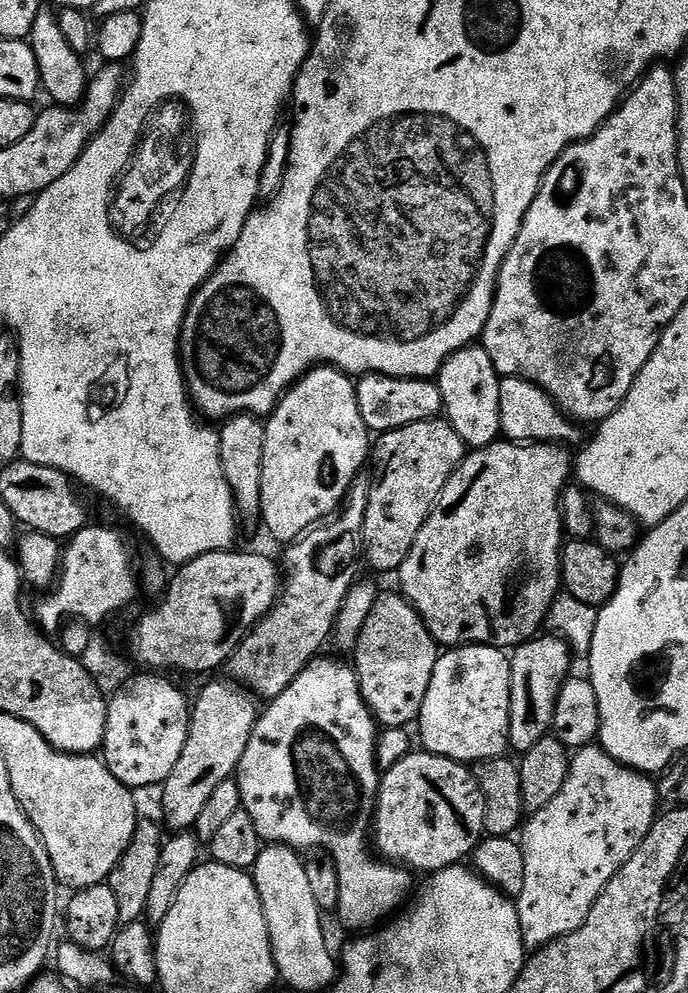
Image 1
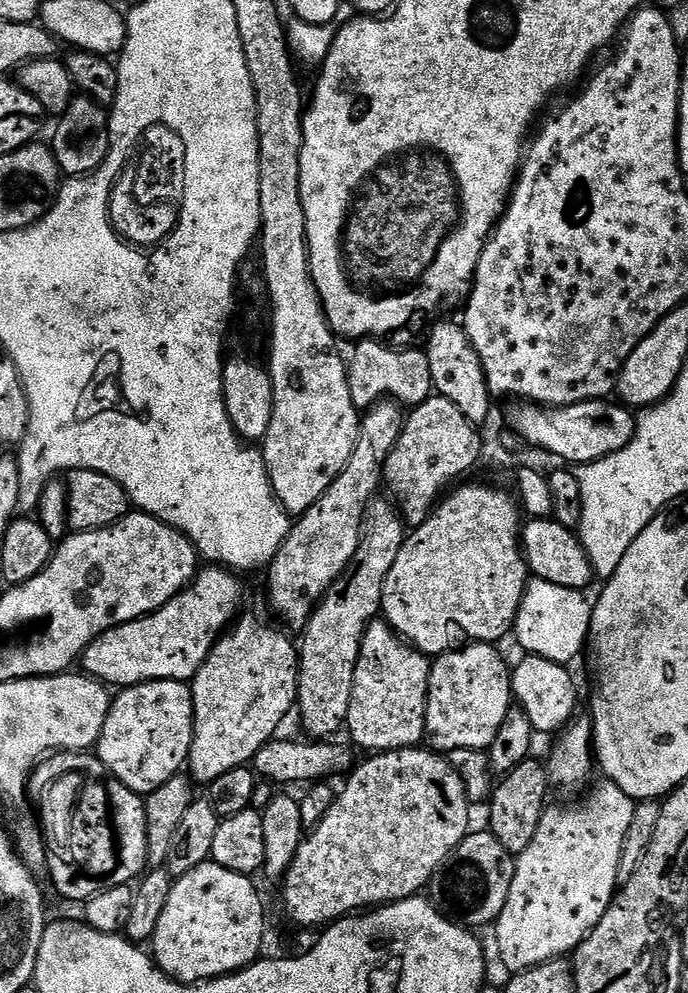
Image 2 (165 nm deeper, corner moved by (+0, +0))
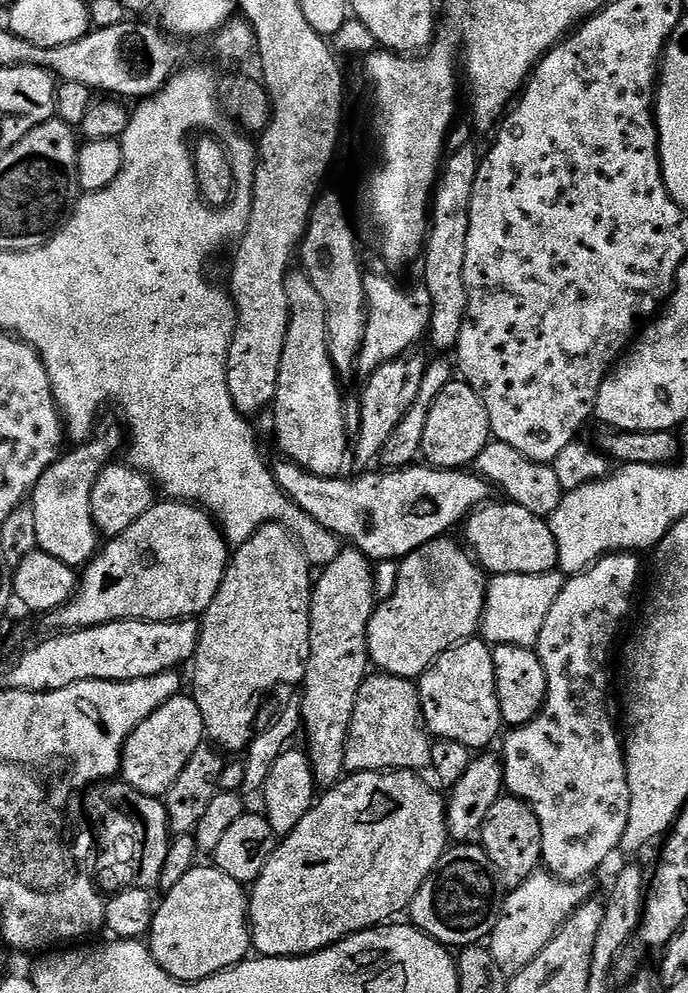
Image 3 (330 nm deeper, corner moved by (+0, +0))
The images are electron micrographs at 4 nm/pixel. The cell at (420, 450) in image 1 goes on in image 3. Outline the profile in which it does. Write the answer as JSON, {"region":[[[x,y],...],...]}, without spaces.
{"region":[[[453,378],[450,386],[434,402],[430,410],[430,419],[426,421],[426,431],[422,433],[420,456],[433,468],[467,469],[475,465],[478,454],[493,439],[490,426],[490,414],[486,414],[486,405],[482,398],[463,378]]]}

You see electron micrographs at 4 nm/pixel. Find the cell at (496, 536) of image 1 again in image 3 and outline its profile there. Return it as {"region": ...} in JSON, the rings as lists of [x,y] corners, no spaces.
{"region":[[[441,538],[415,548],[399,561],[394,590],[377,603],[368,623],[368,659],[375,667],[376,664],[380,667],[377,669],[381,673],[415,681],[445,650],[471,640],[479,633],[484,599],[488,593],[486,573],[476,563],[471,551],[460,544],[455,544],[452,538]]]}

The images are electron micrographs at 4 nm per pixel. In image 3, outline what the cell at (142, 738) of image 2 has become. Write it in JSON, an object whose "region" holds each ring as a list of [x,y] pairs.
{"region":[[[181,694],[170,698],[158,710],[131,732],[120,751],[119,775],[123,783],[129,784],[147,796],[162,798],[174,786],[182,766],[190,762],[190,754],[205,743],[206,733],[202,722],[202,710],[192,701],[191,695]]]}

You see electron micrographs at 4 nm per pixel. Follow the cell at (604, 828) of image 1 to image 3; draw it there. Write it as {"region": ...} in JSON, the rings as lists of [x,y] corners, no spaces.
{"region":[[[537,870],[531,880],[522,882],[522,886],[511,889],[503,897],[503,911],[497,919],[490,935],[490,951],[494,962],[502,969],[506,977],[514,977],[555,938],[560,927],[588,903],[593,895],[588,882],[559,880],[547,870]]]}

